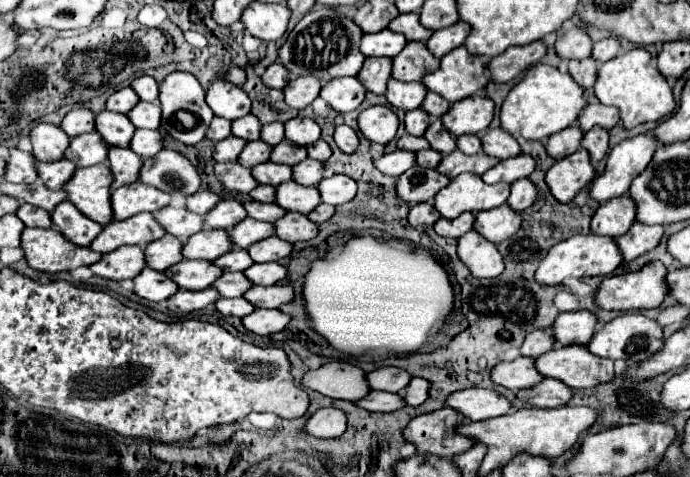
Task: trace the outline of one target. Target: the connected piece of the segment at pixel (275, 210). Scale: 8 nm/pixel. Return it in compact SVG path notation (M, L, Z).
M247 201L245 209L247 209L249 217L253 217L253 219L257 219L257 221L273 221L273 223L287 213L287 209L279 207L277 203L257 203L257 201Z

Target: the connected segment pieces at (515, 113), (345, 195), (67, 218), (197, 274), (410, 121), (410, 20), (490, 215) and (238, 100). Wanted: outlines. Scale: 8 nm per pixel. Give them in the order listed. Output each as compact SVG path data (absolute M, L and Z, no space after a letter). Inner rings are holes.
M537 63L531 67L525 77L511 89L503 107L501 107L501 127L515 137L525 139L549 139L553 133L559 133L573 125L581 111L587 105L587 89L575 83L569 73L561 73L557 67Z
M333 175L329 179L323 179L319 183L319 191L321 191L321 199L329 205L343 205L347 201L351 201L357 193L357 185L351 177L347 175Z
M63 201L55 207L51 213L53 223L59 227L59 231L75 245L87 247L91 241L101 233L101 225L85 217L71 201Z
M181 261L175 269L167 269L165 273L173 277L181 289L201 291L211 287L213 281L223 275L223 269L211 265L211 261Z
M423 107L407 111L407 115L405 115L405 129L411 135L423 135L427 125L429 125L429 113L423 111Z
M417 13L399 15L395 21L391 21L389 29L395 31L395 33L403 33L407 37L407 41L427 41L433 35L431 29L425 29L419 23L419 15Z
M509 205L495 207L491 211L479 211L475 215L475 231L487 237L491 243L499 245L507 237L513 237L521 229L521 215Z
M217 79L207 91L207 105L217 117L235 121L251 111L251 99L247 93L231 81Z

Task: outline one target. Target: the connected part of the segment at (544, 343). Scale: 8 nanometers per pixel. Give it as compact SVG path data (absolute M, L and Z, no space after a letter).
M535 329L525 337L525 343L521 345L521 355L539 357L543 353L549 353L553 347L555 347L553 333L545 329Z

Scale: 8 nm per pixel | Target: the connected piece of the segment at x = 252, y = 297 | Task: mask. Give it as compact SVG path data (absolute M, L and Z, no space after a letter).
M273 285L273 287L253 287L245 293L245 299L251 301L255 307L267 307L267 309L279 309L285 303L291 303L295 299L293 285Z

